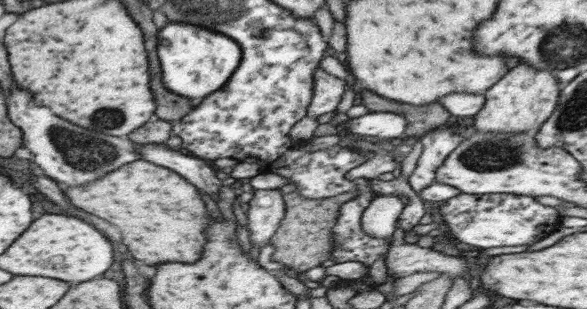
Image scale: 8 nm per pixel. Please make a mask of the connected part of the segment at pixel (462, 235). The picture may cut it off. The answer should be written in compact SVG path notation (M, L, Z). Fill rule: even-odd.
M466 194L444 201L438 207L443 225L462 243L482 249L504 245L526 245L554 233L560 225L559 207L540 205L534 198L516 194Z

